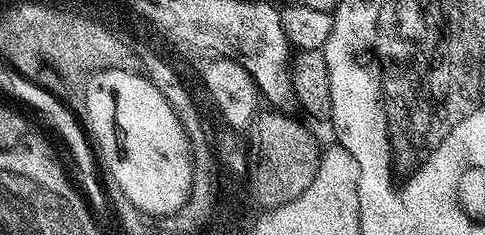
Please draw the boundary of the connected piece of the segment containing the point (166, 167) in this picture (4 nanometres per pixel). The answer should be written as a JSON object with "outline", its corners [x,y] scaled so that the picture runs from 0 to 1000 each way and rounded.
{"outline":[[[206,306],[204,332],[173,353],[175,549],[200,651],[210,651],[239,809],[301,919],[359,911],[359,877],[375,860],[384,774],[392,774],[384,600],[367,570],[346,451],[301,345],[268,332],[268,315]]]}

